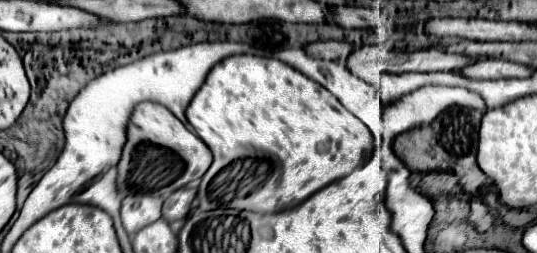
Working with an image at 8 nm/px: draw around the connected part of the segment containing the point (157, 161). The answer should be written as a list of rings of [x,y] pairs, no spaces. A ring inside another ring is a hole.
[[[143,101],[135,105],[135,111],[131,113],[131,119],[127,123],[127,143],[117,163],[117,191],[121,197],[133,195],[133,193],[155,193],[155,195],[167,197],[173,191],[185,187],[189,181],[203,177],[205,171],[211,167],[211,159],[213,157],[207,145],[195,133],[187,131],[185,125],[167,107],[159,103]]]

